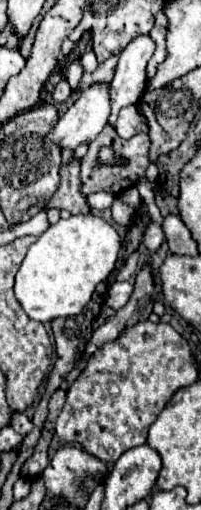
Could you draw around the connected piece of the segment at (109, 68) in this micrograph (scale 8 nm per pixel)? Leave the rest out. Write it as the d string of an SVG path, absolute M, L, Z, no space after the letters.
M113 55L113 57L109 57L105 63L101 63L93 73L83 75L83 79L81 79L81 87L89 87L91 83L101 83L101 81L107 81L107 83L109 83L109 81L113 79L117 61L119 61L119 57Z

